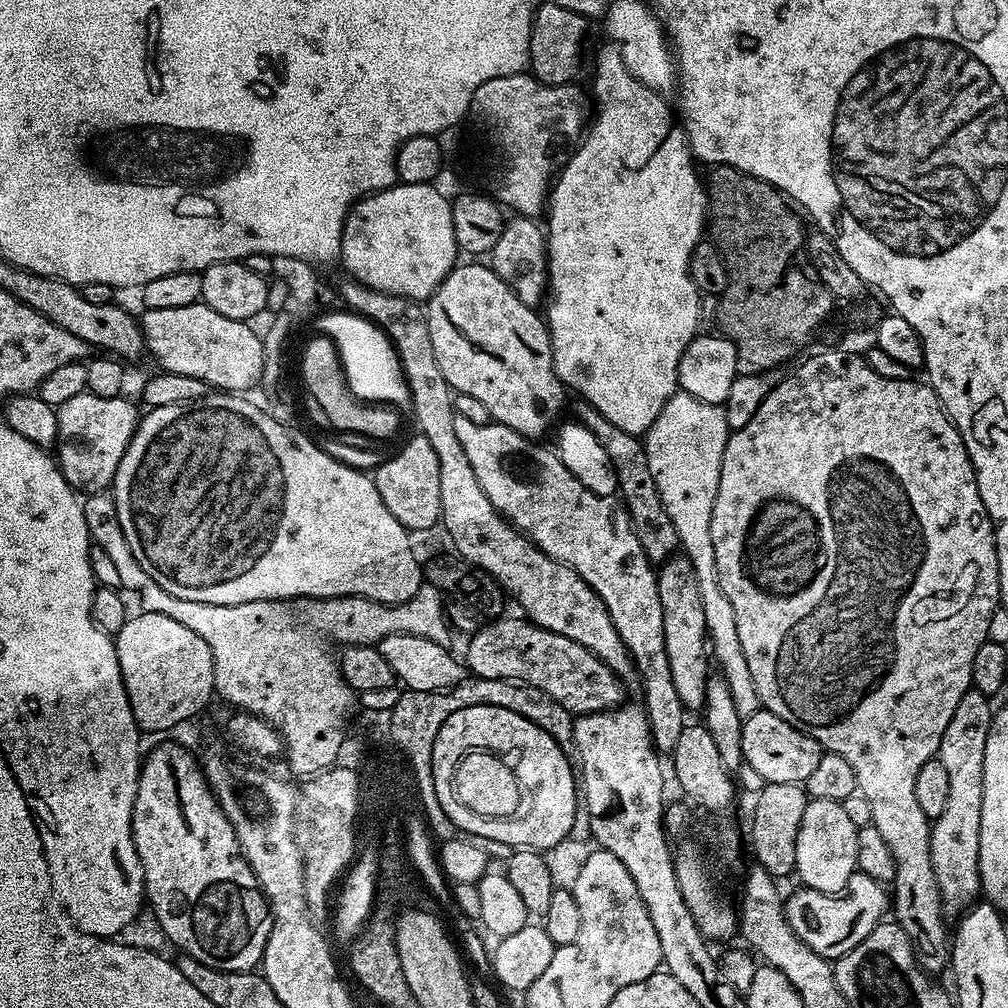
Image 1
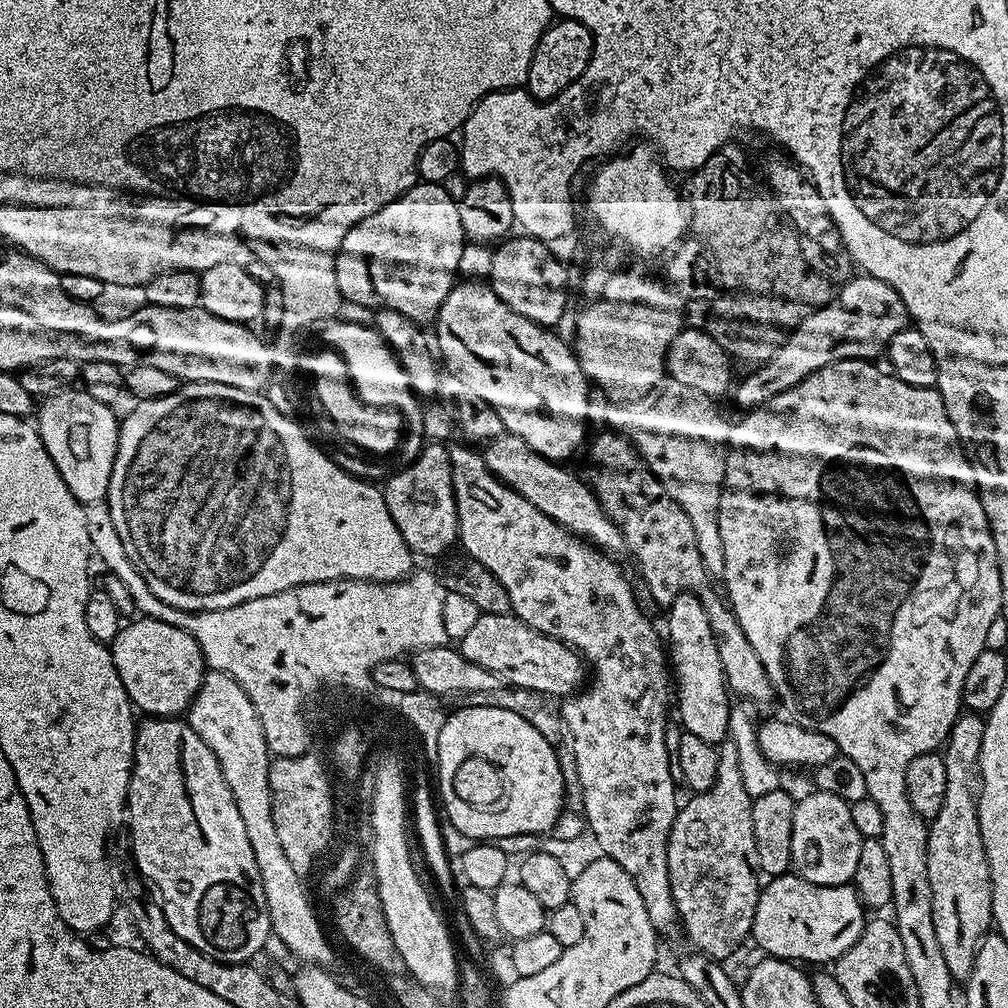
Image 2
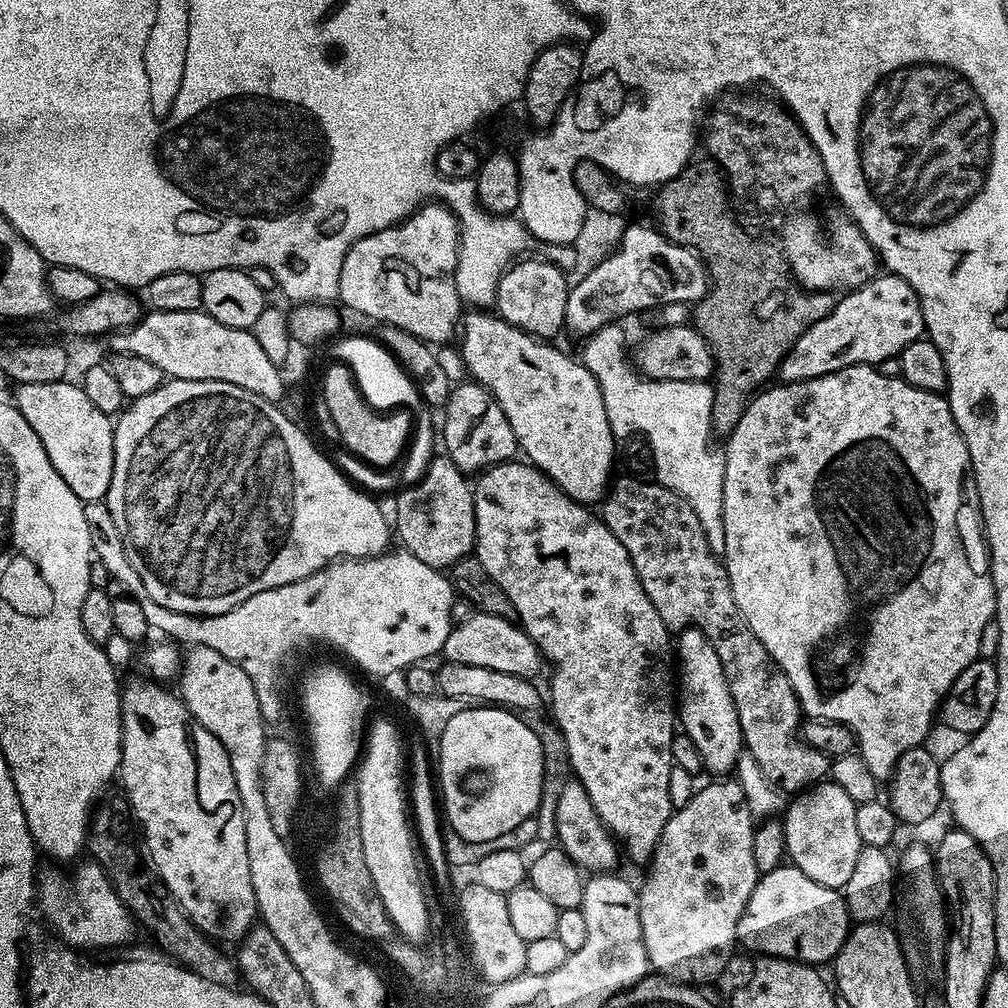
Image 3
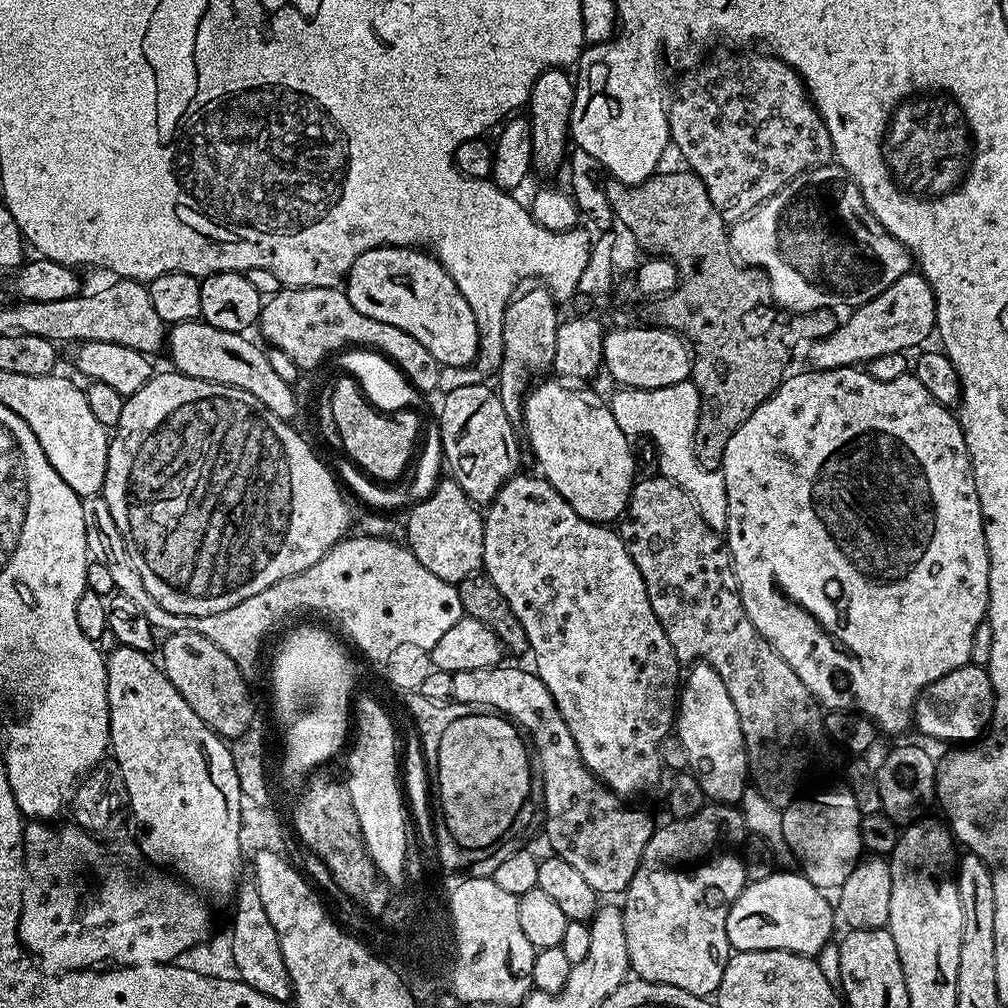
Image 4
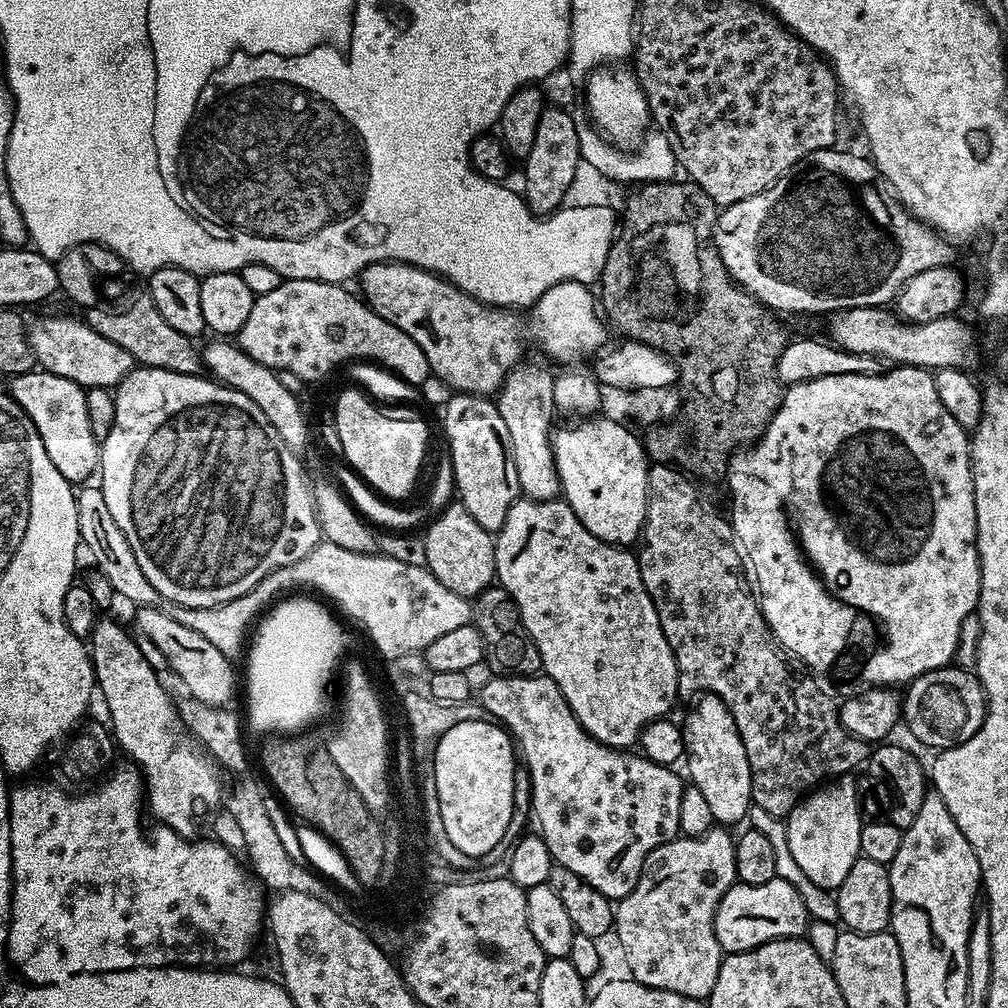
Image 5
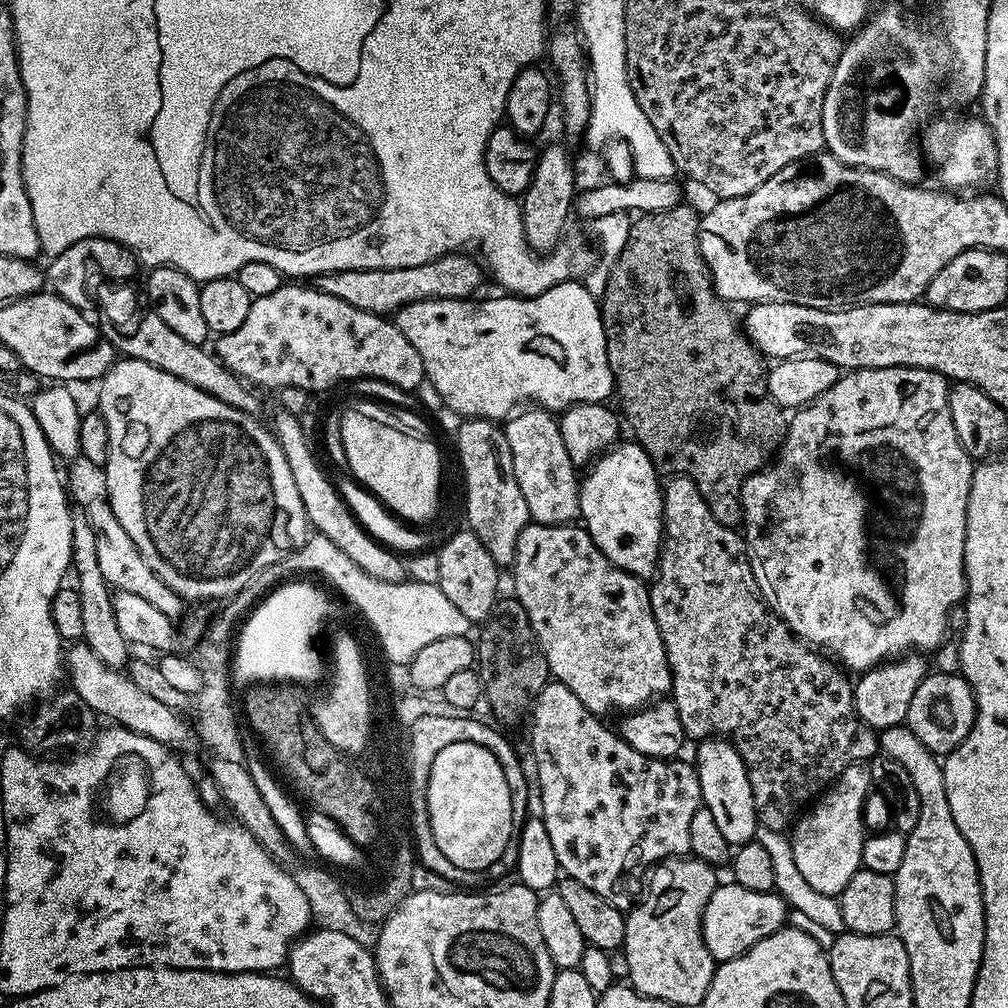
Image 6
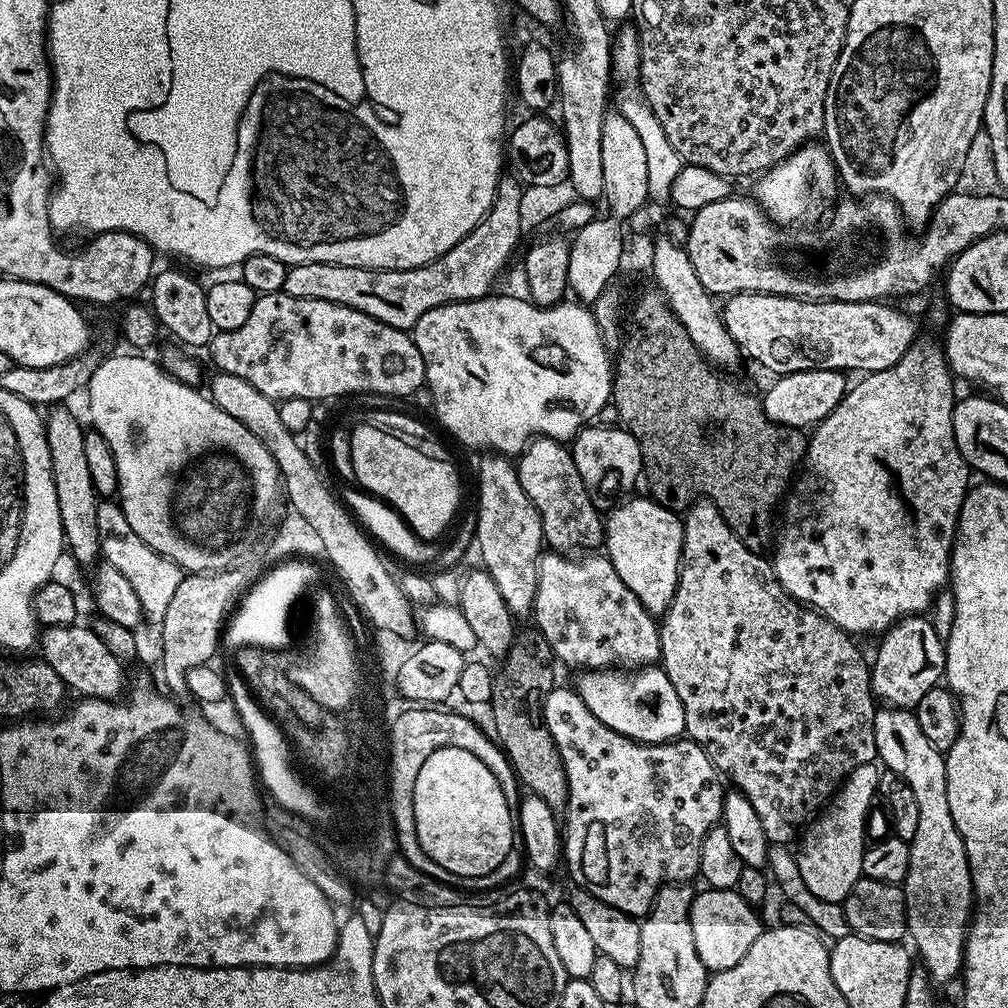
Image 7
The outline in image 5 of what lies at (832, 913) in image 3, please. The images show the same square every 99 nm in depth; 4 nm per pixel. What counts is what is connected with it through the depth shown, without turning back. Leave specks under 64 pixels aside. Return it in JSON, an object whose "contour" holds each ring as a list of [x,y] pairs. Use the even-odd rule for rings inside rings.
{"contour":[[[774,879],[761,884],[733,884],[720,899],[714,918],[714,930],[725,953],[745,952],[771,940],[791,940],[807,933],[810,917],[802,894],[790,882]]]}

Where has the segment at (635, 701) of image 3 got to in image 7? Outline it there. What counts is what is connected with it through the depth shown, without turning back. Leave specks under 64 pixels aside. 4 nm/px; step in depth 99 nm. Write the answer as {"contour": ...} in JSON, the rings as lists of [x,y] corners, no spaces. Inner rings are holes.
{"contour":[[[556,550],[545,551],[540,557],[540,565],[538,566],[538,586],[534,594],[531,615],[533,617],[536,616],[535,627],[546,638],[553,657],[555,657],[559,663],[561,660],[562,663],[569,664],[570,667],[576,668],[575,670],[615,668],[617,666],[652,666],[660,659],[660,630],[657,621],[649,615],[648,611],[638,602],[638,598],[634,598],[634,590],[630,590],[630,586],[626,586],[626,582],[622,582],[622,578],[618,578],[618,570],[614,570],[614,566],[608,561],[607,555],[561,554]]]}

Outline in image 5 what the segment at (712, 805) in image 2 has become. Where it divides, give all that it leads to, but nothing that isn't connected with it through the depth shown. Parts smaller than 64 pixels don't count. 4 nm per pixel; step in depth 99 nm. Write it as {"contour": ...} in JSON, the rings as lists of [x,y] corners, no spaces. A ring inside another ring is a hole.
{"contour":[[[713,826],[701,836],[685,836],[677,835],[676,839],[668,840],[662,846],[658,846],[648,855],[644,863],[642,874],[638,878],[638,882],[634,886],[634,890],[630,894],[623,896],[614,908],[614,936],[620,939],[620,944],[624,947],[624,960],[628,963],[631,979],[637,980],[639,984],[645,984],[651,988],[658,990],[670,990],[674,994],[682,994],[689,996],[695,1000],[707,1001],[708,995],[714,990],[714,982],[718,982],[718,970],[720,969],[720,961],[722,959],[722,949],[716,931],[714,930],[714,918],[716,911],[720,905],[720,899],[726,894],[726,890],[730,890],[733,884],[737,883],[736,863],[734,862],[734,854],[736,853],[736,842],[733,833],[727,827]]]}

